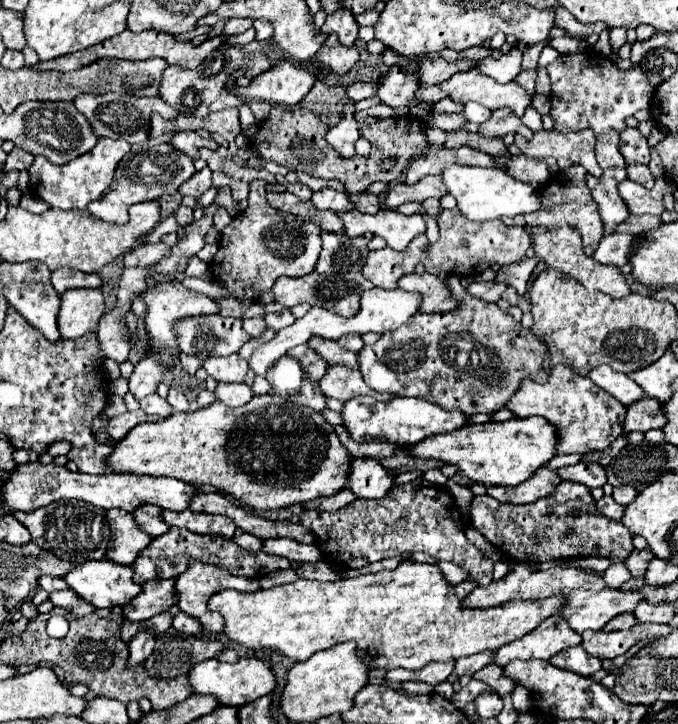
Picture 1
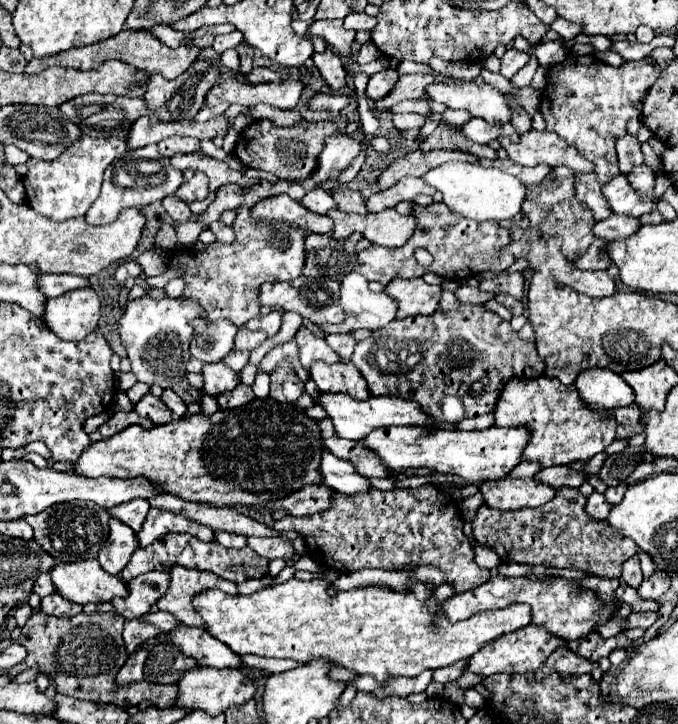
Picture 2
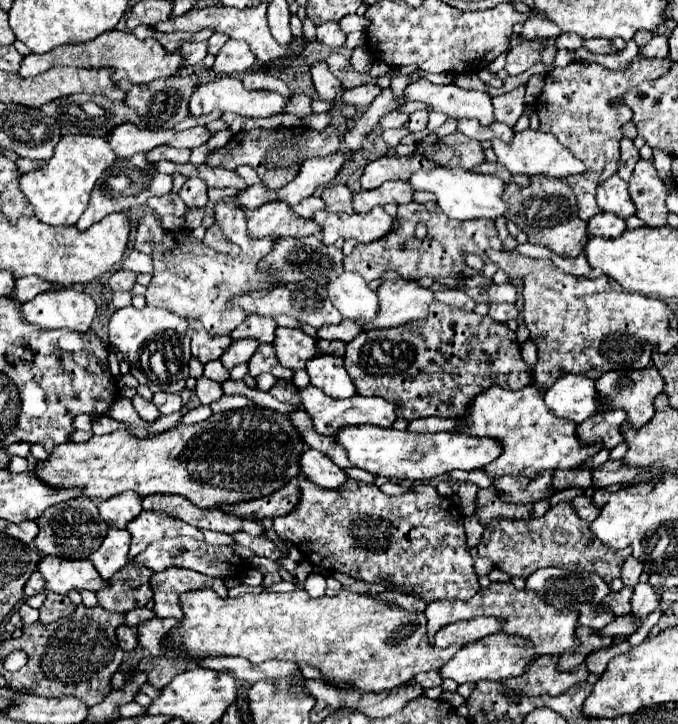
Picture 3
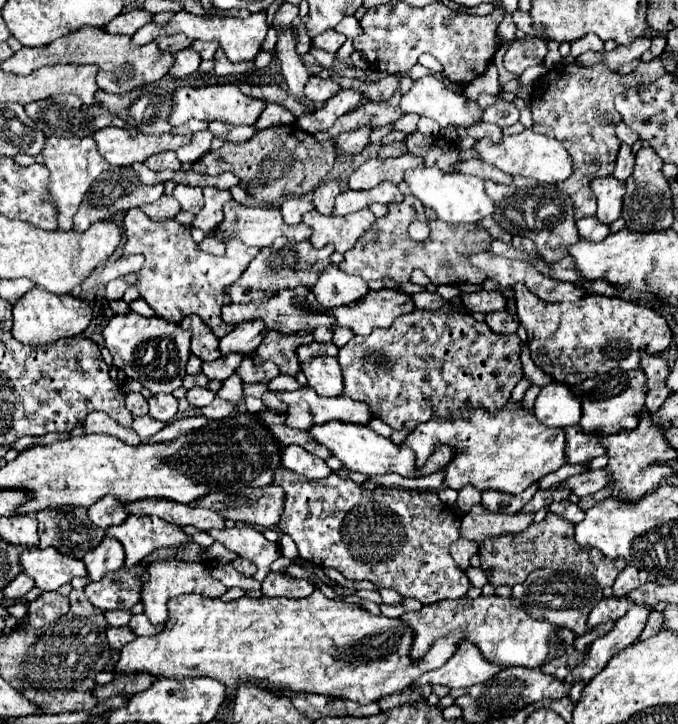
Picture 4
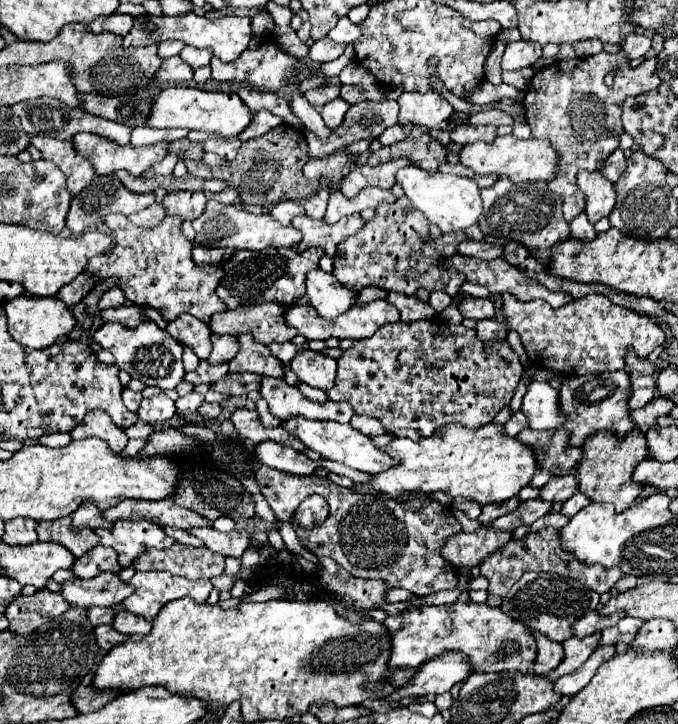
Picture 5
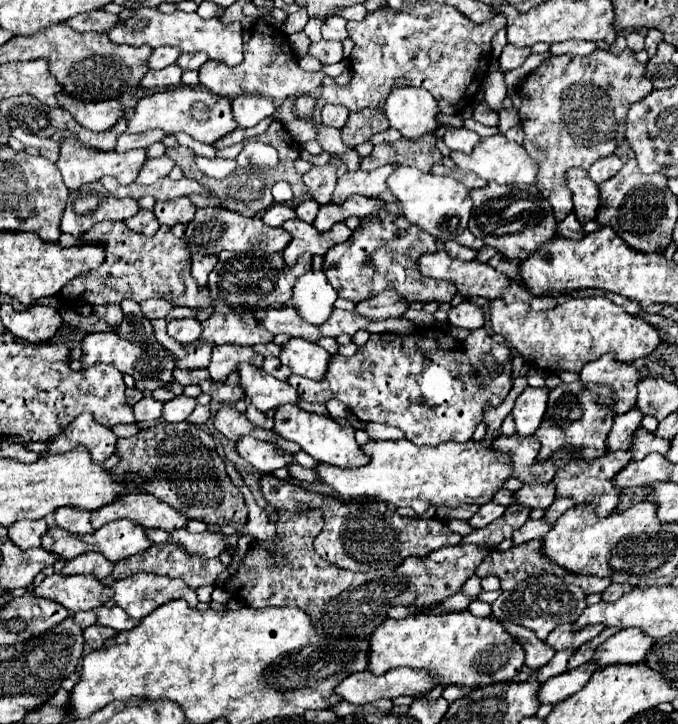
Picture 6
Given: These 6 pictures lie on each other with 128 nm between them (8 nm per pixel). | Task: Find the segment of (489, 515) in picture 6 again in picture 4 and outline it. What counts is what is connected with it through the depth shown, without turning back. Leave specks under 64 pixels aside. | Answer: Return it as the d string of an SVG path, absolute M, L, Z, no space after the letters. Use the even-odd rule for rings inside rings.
M532 484L530 488L526 488L520 496L508 496L506 492L484 490L482 492L482 504L490 512L512 512L512 514L516 514L532 500L536 490L538 490L538 484Z

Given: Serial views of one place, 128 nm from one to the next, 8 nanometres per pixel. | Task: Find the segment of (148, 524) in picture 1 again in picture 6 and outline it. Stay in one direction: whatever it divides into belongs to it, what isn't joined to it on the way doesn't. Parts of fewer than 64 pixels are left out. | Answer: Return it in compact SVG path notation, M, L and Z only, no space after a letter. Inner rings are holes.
M58 508L54 512L54 522L68 530L70 534L92 534L94 528L90 524L90 512L80 508Z

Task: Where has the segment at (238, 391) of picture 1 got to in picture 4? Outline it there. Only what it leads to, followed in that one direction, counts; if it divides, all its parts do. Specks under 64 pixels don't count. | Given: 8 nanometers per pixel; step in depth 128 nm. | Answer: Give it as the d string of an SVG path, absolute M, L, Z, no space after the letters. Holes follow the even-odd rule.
M214 398L212 404L202 408L202 414L212 418L212 420L222 420L224 416L230 416L234 410L236 410L236 404L228 402L228 400L222 400L222 398Z

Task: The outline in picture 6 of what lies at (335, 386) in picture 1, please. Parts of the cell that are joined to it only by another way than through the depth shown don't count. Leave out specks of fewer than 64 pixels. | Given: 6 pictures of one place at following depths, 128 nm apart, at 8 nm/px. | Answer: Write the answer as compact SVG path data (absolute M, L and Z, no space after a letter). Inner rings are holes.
M292 338L284 344L284 350L280 354L280 362L292 370L292 374L310 378L310 380L322 380L328 370L330 354L312 342Z

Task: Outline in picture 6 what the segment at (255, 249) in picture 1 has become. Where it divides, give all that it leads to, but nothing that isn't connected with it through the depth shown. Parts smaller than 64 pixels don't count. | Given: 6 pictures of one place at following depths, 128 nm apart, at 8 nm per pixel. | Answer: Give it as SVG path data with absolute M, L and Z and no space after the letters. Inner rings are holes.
M100 222L92 230L88 230L82 240L104 244L106 258L110 264L102 264L97 270L74 278L68 288L61 294L78 296L78 300L88 304L112 304L122 302L126 298L144 302L148 298L166 298L174 306L186 306L198 310L196 318L204 322L214 314L214 304L210 300L208 286L198 286L190 274L191 254L186 242L176 238L170 232L170 226L162 226L154 236L142 236L132 232L124 222Z

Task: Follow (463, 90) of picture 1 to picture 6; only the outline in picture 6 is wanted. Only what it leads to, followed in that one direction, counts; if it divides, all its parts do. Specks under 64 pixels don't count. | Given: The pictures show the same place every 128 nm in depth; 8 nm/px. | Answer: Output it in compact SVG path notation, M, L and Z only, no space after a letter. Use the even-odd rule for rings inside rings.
M396 88L386 100L386 116L390 126L400 130L402 136L414 140L438 128L436 114L440 112L436 98L420 88Z

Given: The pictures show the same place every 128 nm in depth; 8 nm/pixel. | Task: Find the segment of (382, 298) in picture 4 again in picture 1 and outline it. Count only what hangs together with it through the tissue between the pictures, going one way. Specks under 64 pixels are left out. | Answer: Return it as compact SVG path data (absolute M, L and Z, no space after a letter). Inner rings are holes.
M408 274L400 280L398 288L404 288L408 292L420 292L422 294L422 306L420 312L452 312L458 308L458 300L452 296L446 282L442 282L434 274Z

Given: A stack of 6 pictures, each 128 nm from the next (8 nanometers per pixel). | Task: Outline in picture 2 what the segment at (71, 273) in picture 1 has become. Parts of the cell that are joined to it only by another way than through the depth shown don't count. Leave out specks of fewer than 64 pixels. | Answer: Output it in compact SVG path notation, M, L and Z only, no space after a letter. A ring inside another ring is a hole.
M60 274L60 276L40 276L40 288L44 288L44 294L48 298L56 298L62 296L68 290L76 290L76 288L86 288L90 286L88 278L76 276L76 274Z

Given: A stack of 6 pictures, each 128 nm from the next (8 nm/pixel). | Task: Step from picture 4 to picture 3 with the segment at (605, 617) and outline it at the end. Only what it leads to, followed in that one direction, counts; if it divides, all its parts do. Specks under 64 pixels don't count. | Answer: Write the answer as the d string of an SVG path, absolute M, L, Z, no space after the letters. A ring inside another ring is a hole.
M624 588L620 592L612 592L612 596L608 596L608 600L604 604L608 604L608 608L612 608L618 616L620 614L630 614L632 612L630 596L632 596L632 590L630 588Z

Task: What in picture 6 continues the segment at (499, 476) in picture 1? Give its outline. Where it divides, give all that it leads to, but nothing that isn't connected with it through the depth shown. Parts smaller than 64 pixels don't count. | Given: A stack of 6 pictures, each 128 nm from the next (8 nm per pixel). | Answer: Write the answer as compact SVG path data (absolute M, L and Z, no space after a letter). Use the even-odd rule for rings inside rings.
M284 406L278 408L274 414L274 432L286 440L294 440L302 446L304 452L308 452L312 458L332 464L332 466L340 466L340 468L352 468L352 466L364 466L368 464L368 456L364 452L360 452L360 444L354 438L354 428L350 426L342 426L336 420L332 420L330 416L320 416L320 414L310 414L298 406Z

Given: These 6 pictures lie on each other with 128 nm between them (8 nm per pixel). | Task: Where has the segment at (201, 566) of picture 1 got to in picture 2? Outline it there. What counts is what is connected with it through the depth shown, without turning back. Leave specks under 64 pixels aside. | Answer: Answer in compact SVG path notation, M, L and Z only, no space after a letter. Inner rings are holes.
M176 566L176 568L172 568L170 576L172 576L170 588L168 588L166 596L162 596L158 600L158 608L174 614L186 626L206 628L200 614L196 614L196 610L192 608L192 598L196 594L200 594L208 588L218 588L218 586L222 588L222 582L224 582L224 592L238 594L238 586L234 582L222 580L220 576L216 576L212 572L202 572L202 570L190 570L190 568L184 568L184 566Z

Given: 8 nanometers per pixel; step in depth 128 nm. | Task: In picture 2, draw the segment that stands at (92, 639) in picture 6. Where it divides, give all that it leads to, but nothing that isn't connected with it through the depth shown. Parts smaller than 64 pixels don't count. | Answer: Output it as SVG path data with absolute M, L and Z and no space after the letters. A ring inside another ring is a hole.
M126 620L124 624L124 642L128 652L134 652L142 642L156 636L160 636L160 630L144 620Z

